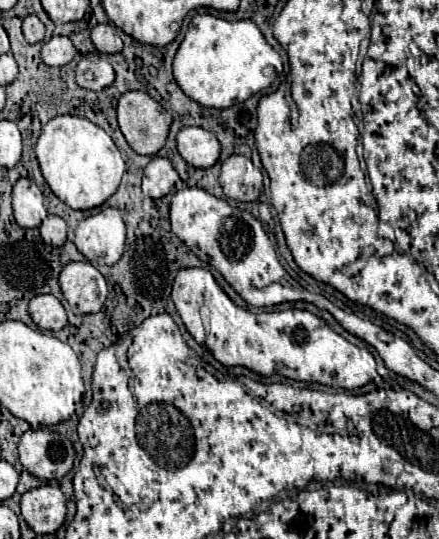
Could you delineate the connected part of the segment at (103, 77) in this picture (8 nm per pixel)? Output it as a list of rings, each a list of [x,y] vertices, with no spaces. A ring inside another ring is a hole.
[[[83,57],[79,63],[77,63],[77,85],[83,87],[83,89],[89,89],[89,91],[101,91],[105,87],[109,87],[111,83],[115,81],[115,73],[113,73],[113,67],[109,65],[107,59],[97,59],[97,61],[91,61],[87,57]],[[85,69],[91,69],[93,71],[93,79],[85,79]]]

